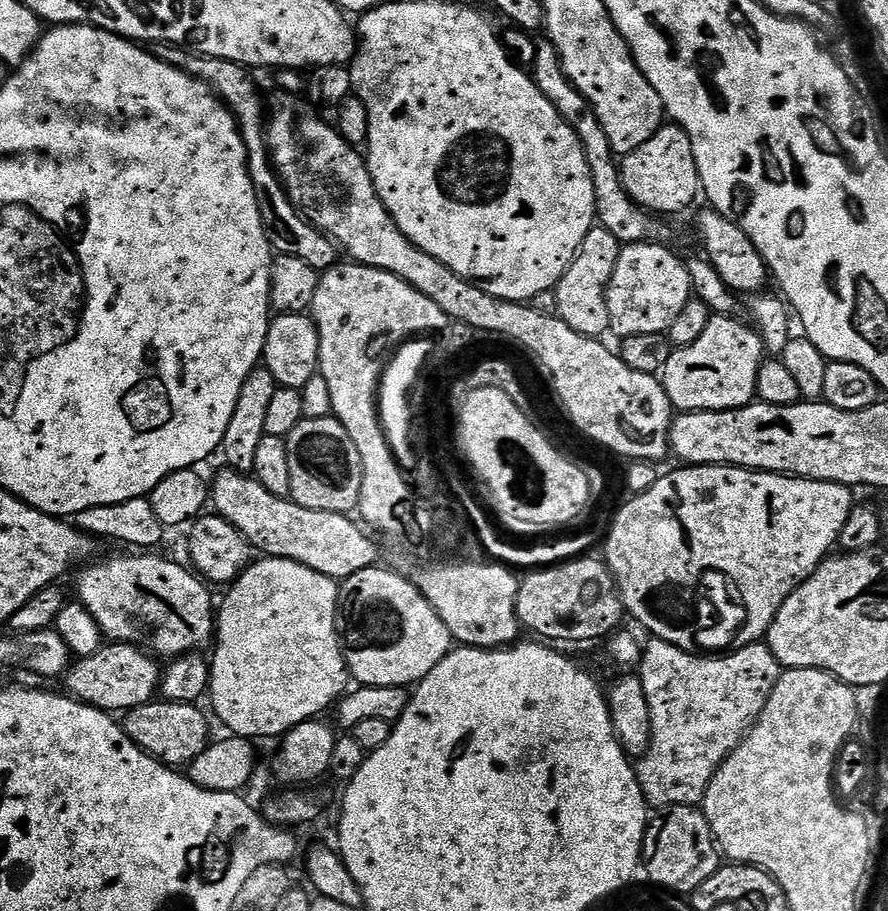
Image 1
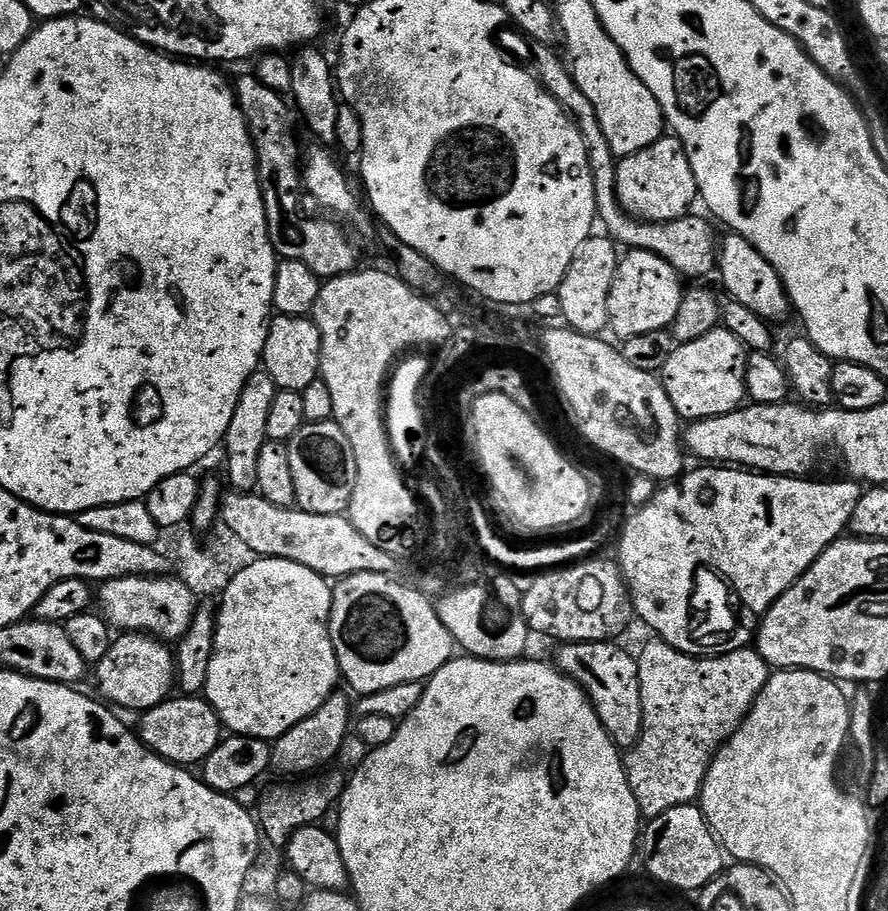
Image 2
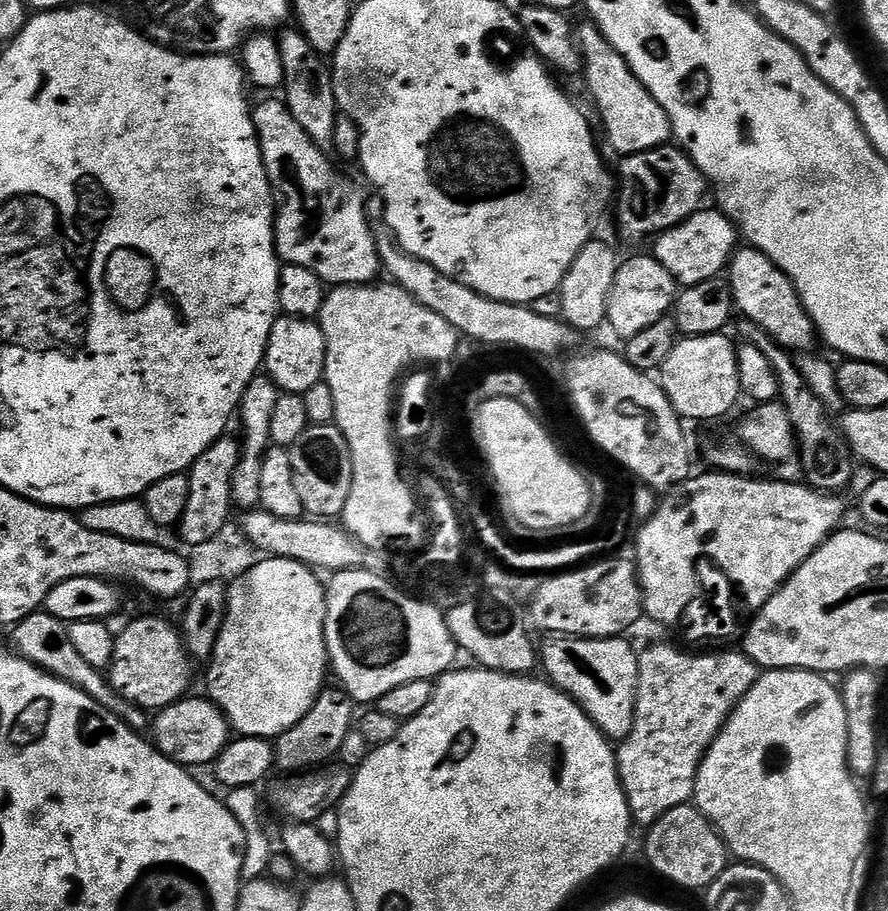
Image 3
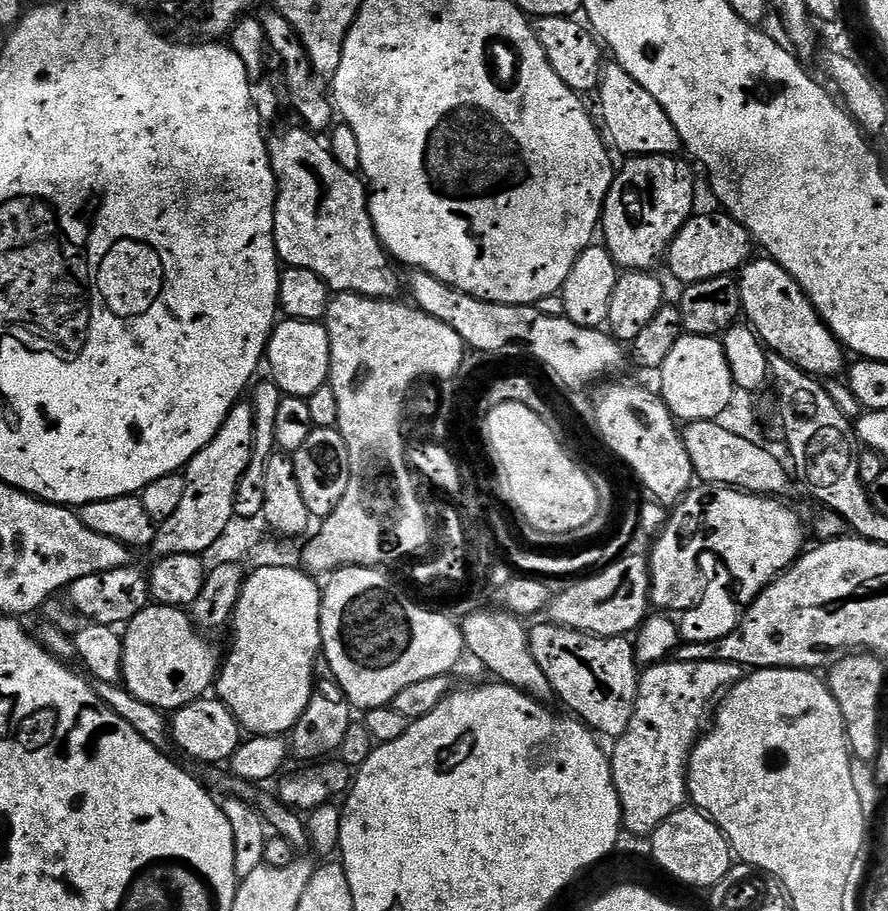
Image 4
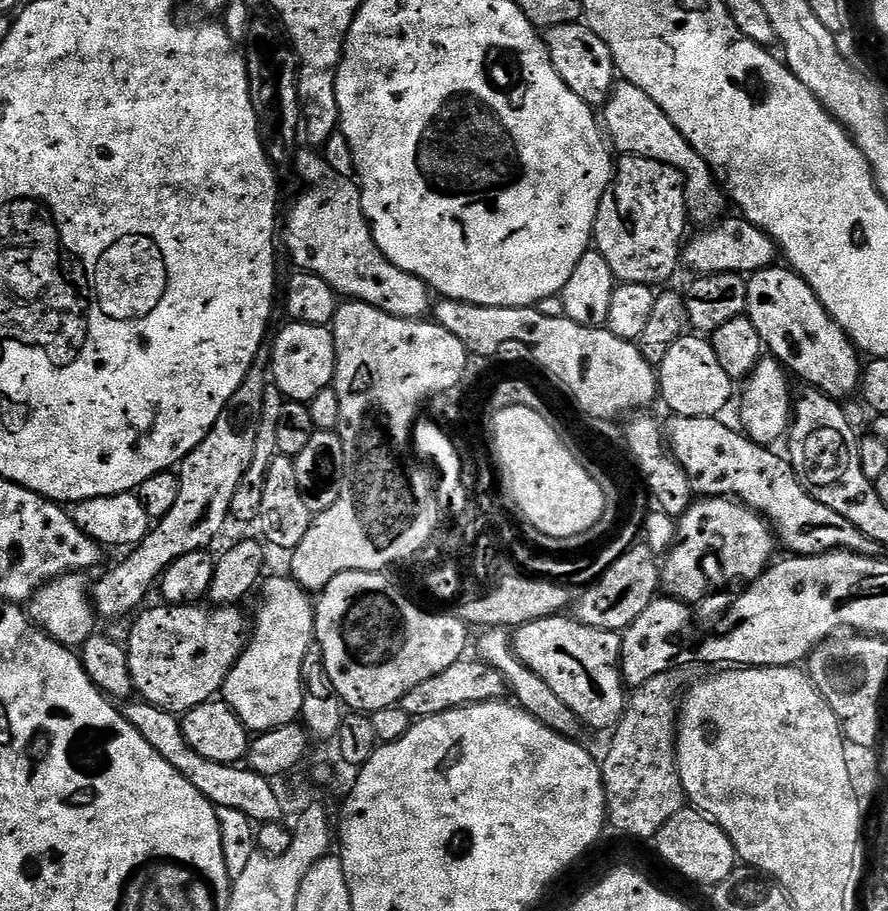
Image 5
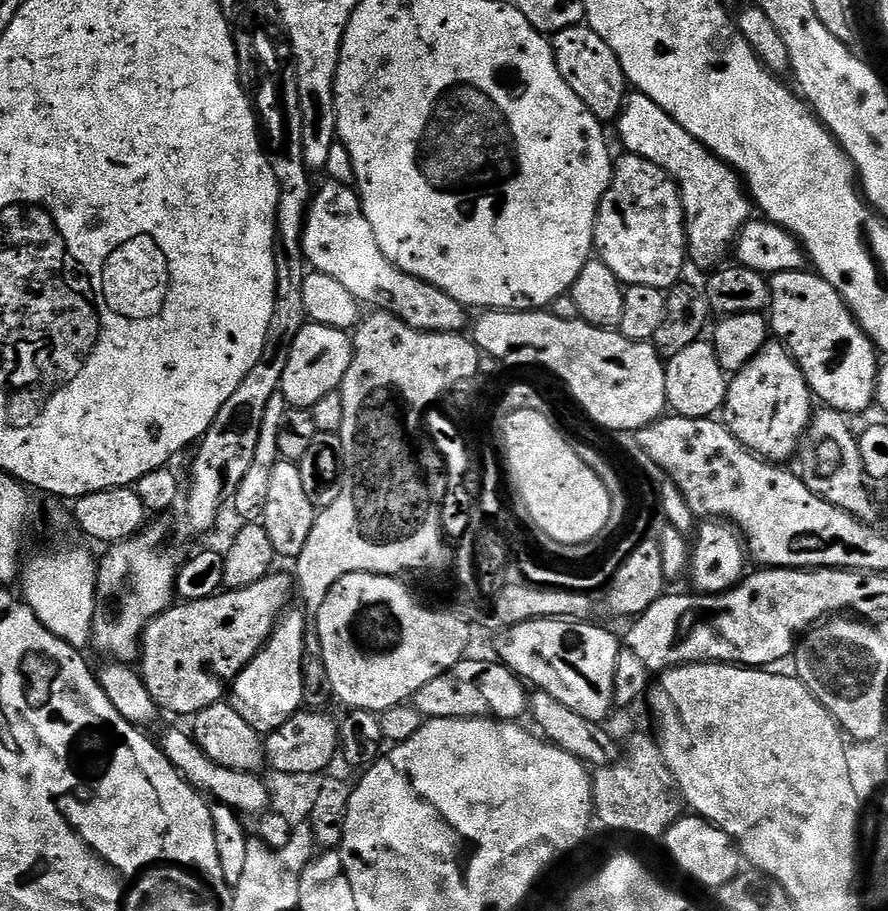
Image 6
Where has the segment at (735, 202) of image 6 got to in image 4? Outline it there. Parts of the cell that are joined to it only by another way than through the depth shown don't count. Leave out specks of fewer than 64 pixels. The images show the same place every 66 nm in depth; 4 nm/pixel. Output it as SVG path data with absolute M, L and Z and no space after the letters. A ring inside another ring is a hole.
M612 62L605 67L600 78L599 96L603 127L615 151L617 148L620 152L628 152L624 154L629 157L670 156L681 151L680 135L674 130L674 122L670 122L666 110L662 110L659 102L645 88L638 86L620 64Z

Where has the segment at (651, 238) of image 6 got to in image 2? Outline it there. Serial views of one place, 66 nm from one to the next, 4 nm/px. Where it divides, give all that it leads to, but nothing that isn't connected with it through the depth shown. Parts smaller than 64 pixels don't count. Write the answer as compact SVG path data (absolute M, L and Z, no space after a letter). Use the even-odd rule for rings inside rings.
M665 134L658 142L646 146L646 150L632 152L616 165L616 193L622 207L634 218L650 222L670 222L693 211L692 203L697 203L698 193L694 170L690 170L690 158L682 142L674 135Z

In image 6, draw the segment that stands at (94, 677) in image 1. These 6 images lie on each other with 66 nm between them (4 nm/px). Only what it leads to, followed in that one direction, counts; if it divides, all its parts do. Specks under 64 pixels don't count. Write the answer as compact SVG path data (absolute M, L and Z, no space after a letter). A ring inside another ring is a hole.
M273 570L245 588L224 590L201 600L173 603L161 616L149 620L142 637L138 671L144 677L146 690L150 690L156 705L165 713L173 712L176 716L192 718L197 712L221 703L225 699L226 689L235 681L236 675L259 654L260 649L272 637L273 628L289 607L287 604L292 592L294 596L293 577L289 573L287 576L284 572Z

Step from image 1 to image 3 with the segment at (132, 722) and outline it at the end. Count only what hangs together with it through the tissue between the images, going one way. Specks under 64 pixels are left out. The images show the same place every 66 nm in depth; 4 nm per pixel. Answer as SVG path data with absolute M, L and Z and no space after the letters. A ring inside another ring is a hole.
M211 699L176 700L170 706L159 709L150 724L151 739L163 756L181 766L192 764L211 765L230 743L230 725L224 713L212 703Z

